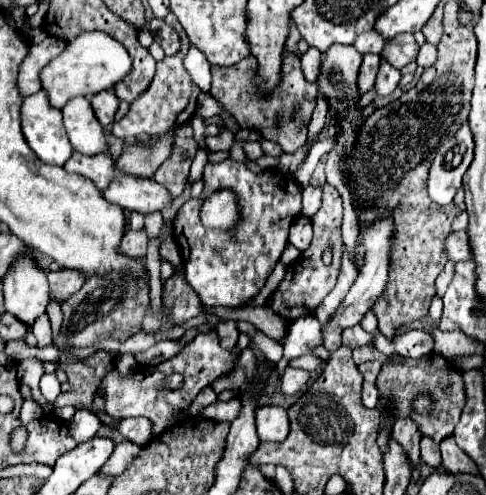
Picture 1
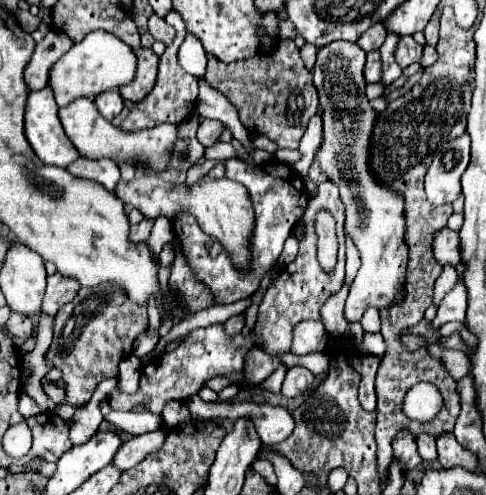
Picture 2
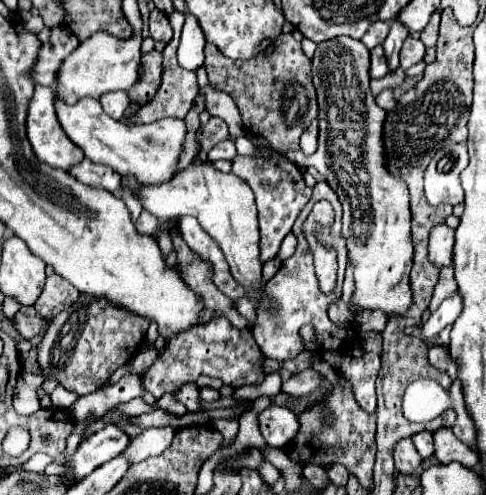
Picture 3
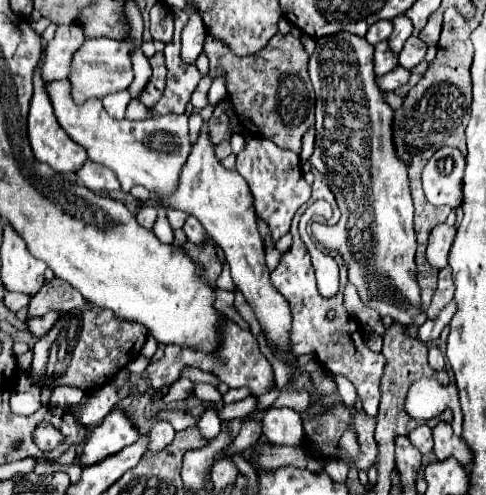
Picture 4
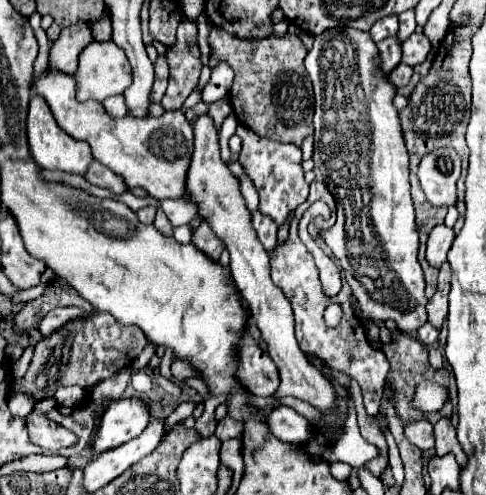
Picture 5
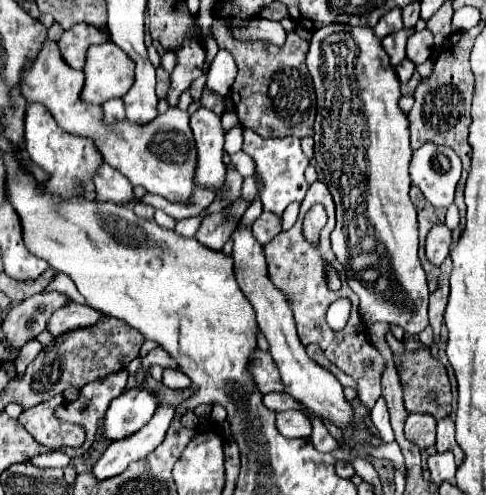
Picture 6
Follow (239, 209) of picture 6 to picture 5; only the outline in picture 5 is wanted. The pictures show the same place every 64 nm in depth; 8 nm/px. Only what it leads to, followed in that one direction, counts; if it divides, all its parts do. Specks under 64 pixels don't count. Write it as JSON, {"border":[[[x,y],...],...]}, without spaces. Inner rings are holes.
{"border":[[[202,220],[200,228],[194,232],[192,244],[200,248],[204,254],[208,254],[212,260],[218,260],[224,250],[224,242],[210,230],[210,224],[206,220]]]}

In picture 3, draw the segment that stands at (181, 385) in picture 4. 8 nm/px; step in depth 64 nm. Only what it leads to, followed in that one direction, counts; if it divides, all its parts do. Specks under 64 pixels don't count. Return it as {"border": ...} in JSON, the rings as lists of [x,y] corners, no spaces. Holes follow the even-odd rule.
{"border":[[[187,383],[184,384],[184,388],[180,388],[180,392],[172,392],[172,396],[174,396],[174,400],[182,402],[188,408],[188,412],[198,412],[200,404],[198,404],[198,392],[196,392],[196,388],[198,388],[196,384]]]}

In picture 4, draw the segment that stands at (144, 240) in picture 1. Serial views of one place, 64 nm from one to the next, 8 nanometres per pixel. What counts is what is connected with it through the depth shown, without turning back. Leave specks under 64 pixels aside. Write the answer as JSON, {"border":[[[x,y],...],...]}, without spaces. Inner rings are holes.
{"border":[[[148,206],[140,208],[140,210],[136,212],[136,220],[138,220],[140,226],[144,226],[144,228],[152,228],[154,222],[156,222],[156,208],[148,208]]]}

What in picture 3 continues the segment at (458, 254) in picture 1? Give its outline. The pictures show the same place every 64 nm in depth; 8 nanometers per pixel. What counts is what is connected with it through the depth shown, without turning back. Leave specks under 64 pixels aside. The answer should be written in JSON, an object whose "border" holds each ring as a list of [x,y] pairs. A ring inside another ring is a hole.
{"border":[[[438,224],[430,232],[428,244],[428,258],[438,268],[452,264],[452,248],[454,248],[454,230],[446,224]]]}

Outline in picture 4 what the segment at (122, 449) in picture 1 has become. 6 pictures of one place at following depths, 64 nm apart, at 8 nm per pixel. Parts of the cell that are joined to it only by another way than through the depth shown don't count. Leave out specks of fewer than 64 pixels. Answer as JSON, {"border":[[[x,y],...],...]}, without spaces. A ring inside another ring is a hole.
{"border":[[[158,422],[152,426],[150,430],[150,452],[160,452],[162,448],[166,448],[172,440],[174,440],[174,428],[170,422]]]}

